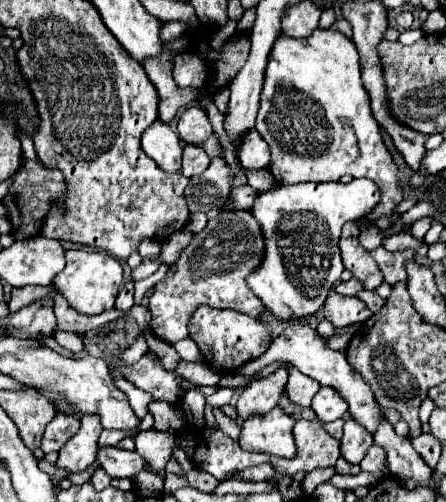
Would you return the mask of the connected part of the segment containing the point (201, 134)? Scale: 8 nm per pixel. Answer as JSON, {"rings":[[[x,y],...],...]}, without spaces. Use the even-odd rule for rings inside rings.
{"rings":[[[187,107],[185,113],[179,117],[177,135],[181,137],[181,141],[189,145],[201,145],[203,141],[209,139],[211,133],[213,129],[211,129],[209,117],[199,107]]]}

